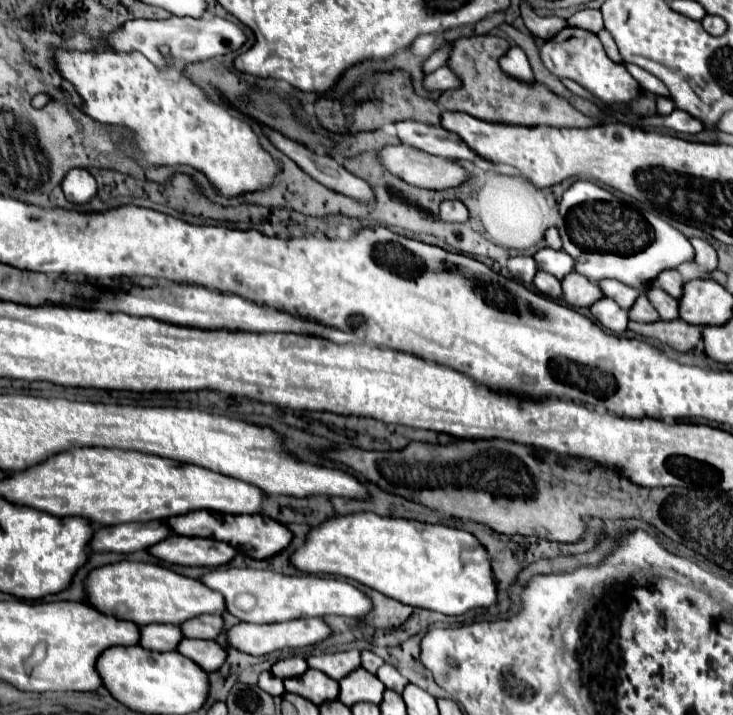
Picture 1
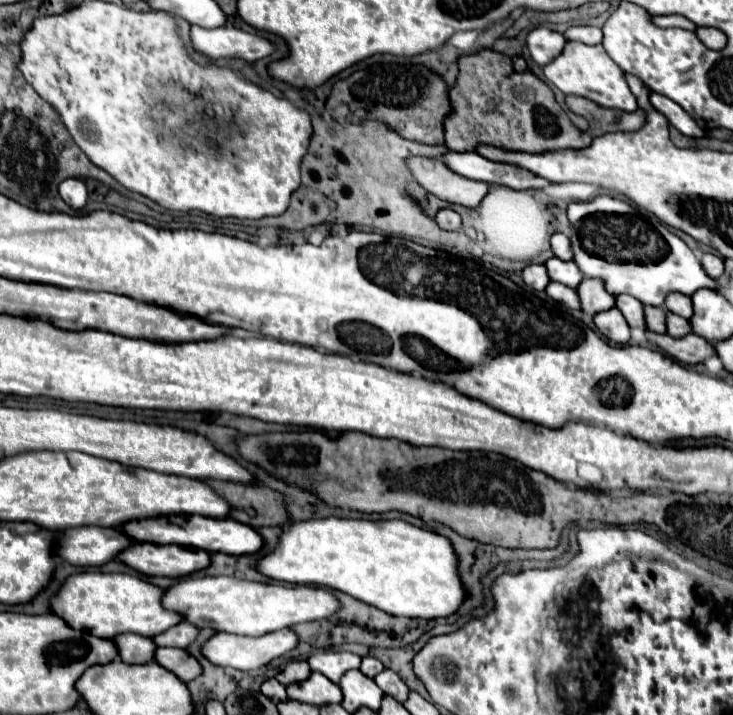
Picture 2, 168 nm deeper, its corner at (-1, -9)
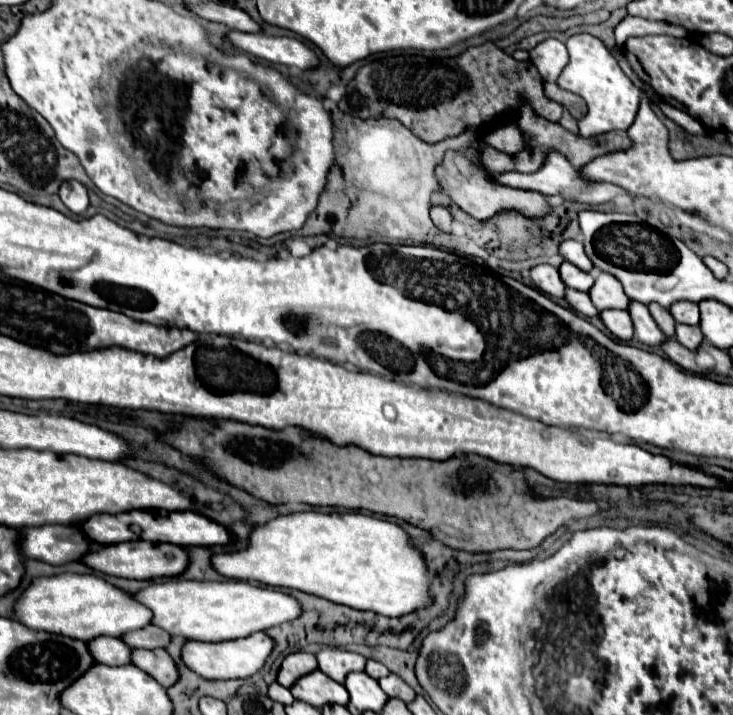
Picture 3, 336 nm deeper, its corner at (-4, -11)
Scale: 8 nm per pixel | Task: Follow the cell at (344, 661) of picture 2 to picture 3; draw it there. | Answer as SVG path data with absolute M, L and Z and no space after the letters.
M324 648L316 654L318 666L324 674L328 674L336 682L344 682L346 674L362 672L366 666L366 658L356 652L346 652L338 648Z

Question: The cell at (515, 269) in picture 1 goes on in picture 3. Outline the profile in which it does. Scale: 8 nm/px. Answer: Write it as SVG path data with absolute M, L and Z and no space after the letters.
M538 264L530 270L530 278L532 278L534 286L538 290L542 290L544 294L548 294L552 298L564 298L566 284L562 282L558 268L554 268L550 264Z

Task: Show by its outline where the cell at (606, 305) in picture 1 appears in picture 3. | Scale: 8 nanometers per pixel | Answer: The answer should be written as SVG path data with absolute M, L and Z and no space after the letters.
M604 310L600 312L600 318L618 340L630 340L634 336L632 320L626 310Z

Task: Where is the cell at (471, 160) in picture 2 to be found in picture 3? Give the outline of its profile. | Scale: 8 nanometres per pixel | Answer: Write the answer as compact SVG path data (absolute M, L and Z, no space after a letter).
M550 150L544 158L544 164L542 168L538 168L534 174L518 174L518 172L504 172L504 174L498 174L494 180L498 180L500 184L506 184L506 186L514 186L514 188L522 188L522 190L536 190L536 192L542 192L546 196L550 194L558 194L562 196L564 200L576 200L576 202L588 202L588 204L604 204L604 202L610 202L614 200L616 196L628 196L626 190L614 186L614 184L606 184L606 182L592 182L592 180L586 180L580 176L580 172L556 150Z

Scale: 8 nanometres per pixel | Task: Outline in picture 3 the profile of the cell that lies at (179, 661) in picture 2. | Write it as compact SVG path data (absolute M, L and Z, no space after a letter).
M164 648L132 650L130 658L132 658L134 666L142 668L142 672L150 674L164 688L170 688L178 680L176 664L174 664L174 660L168 656L168 652Z

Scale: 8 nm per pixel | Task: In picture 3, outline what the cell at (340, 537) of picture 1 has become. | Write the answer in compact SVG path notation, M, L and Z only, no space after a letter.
M292 512L276 516L252 528L248 548L212 554L210 562L226 578L292 588L390 618L410 614L432 602L424 556L410 544L406 532L398 524L356 512Z

